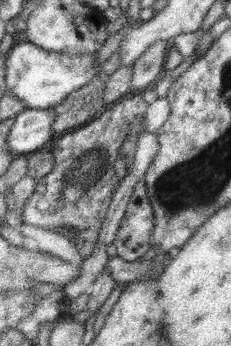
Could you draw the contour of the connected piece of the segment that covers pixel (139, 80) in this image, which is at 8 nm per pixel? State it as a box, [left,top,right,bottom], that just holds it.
[126,40,170,94]

